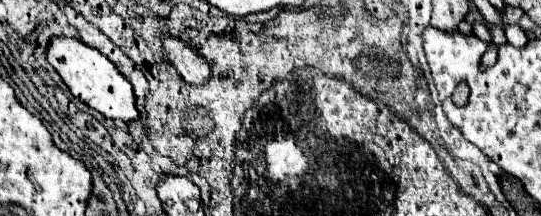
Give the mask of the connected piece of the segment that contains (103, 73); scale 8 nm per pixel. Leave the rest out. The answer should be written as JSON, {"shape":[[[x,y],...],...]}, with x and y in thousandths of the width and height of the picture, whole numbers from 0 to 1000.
{"shape":[[[94,171],[83,264],[98,301],[98,319],[113,347],[113,366],[128,403],[131,440],[150,458],[168,505],[183,514],[187,532],[194,532],[201,551],[224,551],[231,569],[257,542],[242,384],[227,347],[220,347],[216,310],[194,255],[176,236],[172,218],[165,218],[153,190],[135,181],[135,171]]]}

